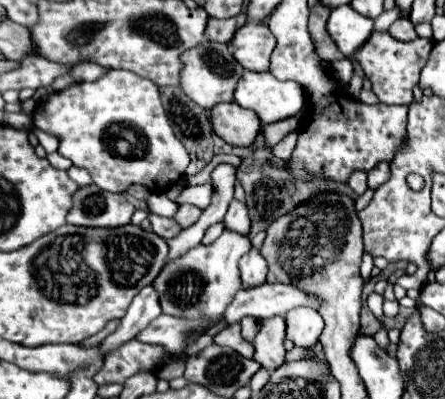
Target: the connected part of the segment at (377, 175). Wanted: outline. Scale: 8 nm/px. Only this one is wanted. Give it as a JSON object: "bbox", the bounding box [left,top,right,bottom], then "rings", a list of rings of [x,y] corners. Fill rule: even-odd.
{"bbox":[367,163,391,189],"rings":[[[379,163],[375,169],[369,171],[367,185],[369,185],[371,189],[379,189],[379,185],[383,185],[389,177],[391,177],[391,173],[389,173],[389,163]]]}

